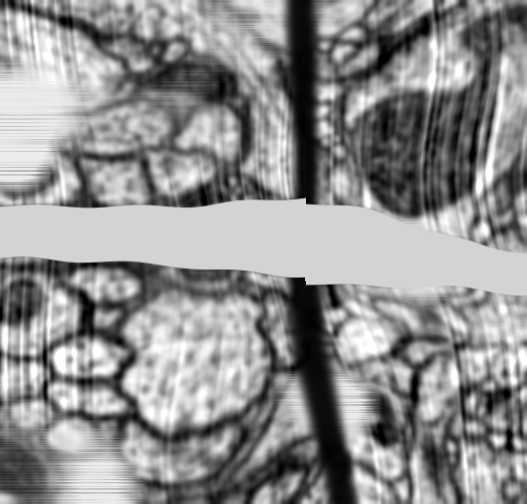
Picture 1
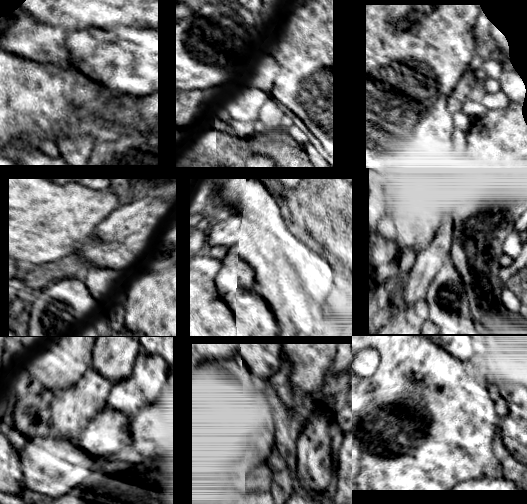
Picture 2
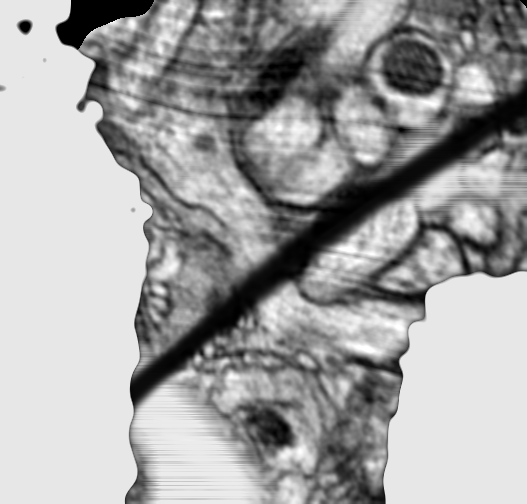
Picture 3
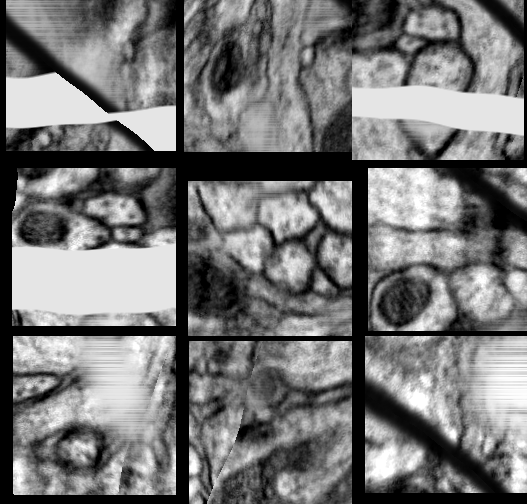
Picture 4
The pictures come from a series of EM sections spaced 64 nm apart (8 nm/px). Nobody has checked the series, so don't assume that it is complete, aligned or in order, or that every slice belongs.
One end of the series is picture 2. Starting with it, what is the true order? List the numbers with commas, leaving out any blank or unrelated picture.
2, 1, 4, 3

